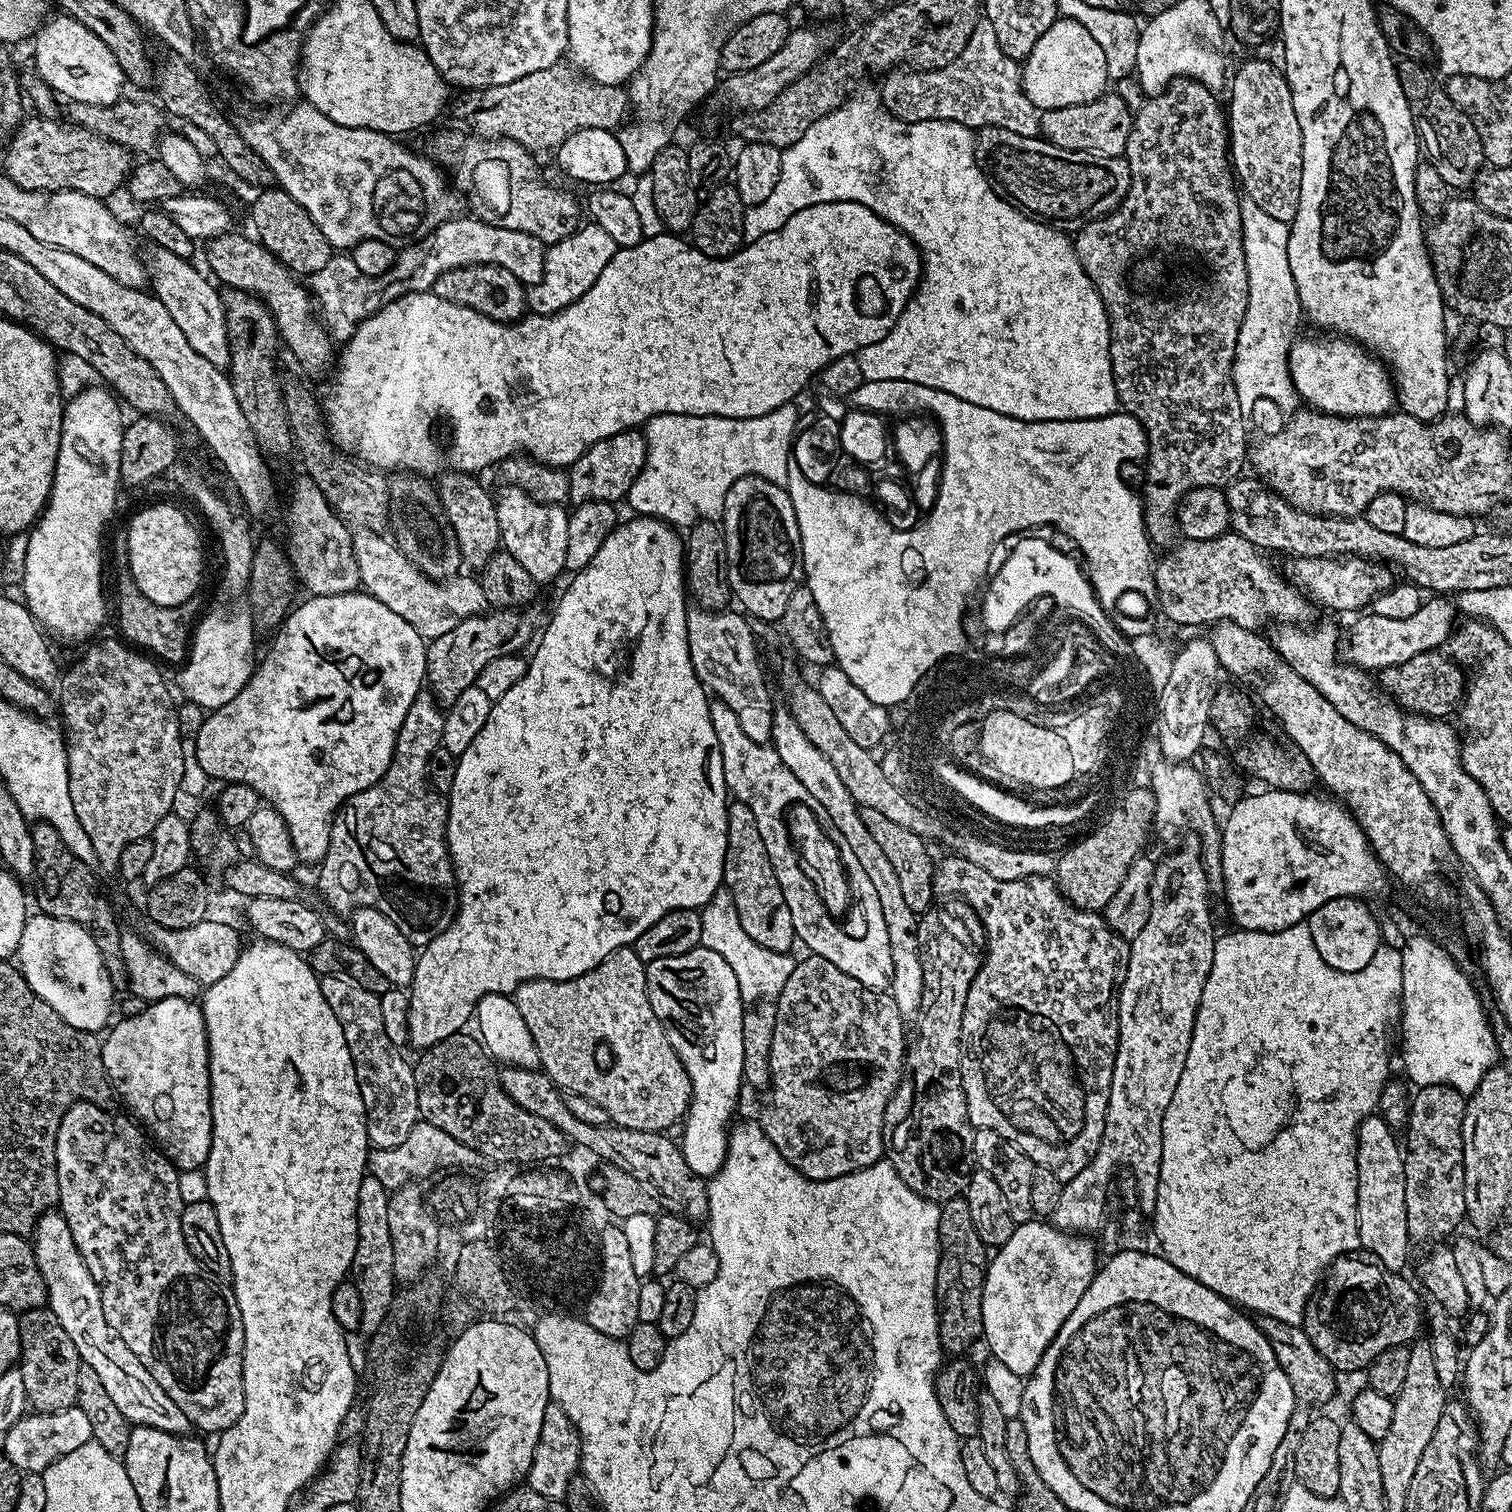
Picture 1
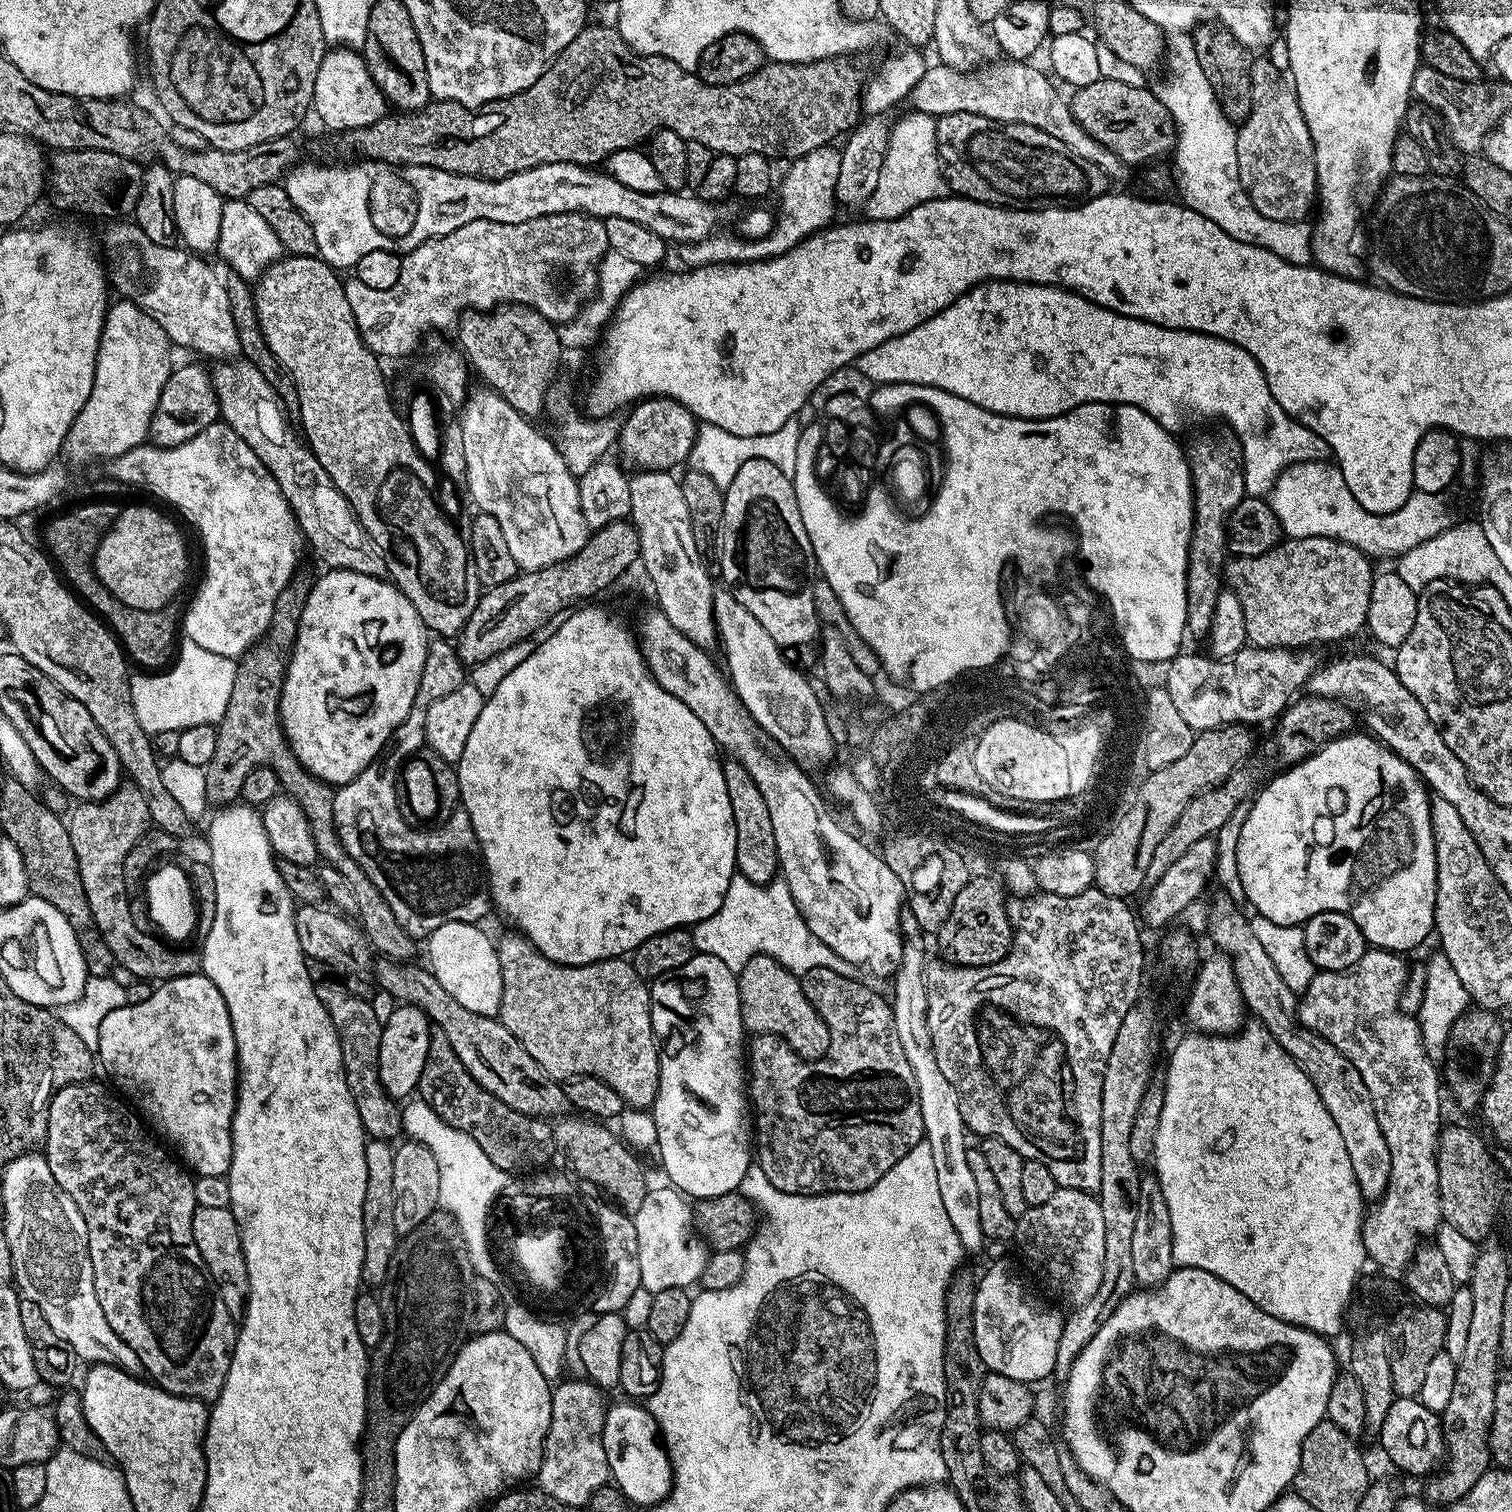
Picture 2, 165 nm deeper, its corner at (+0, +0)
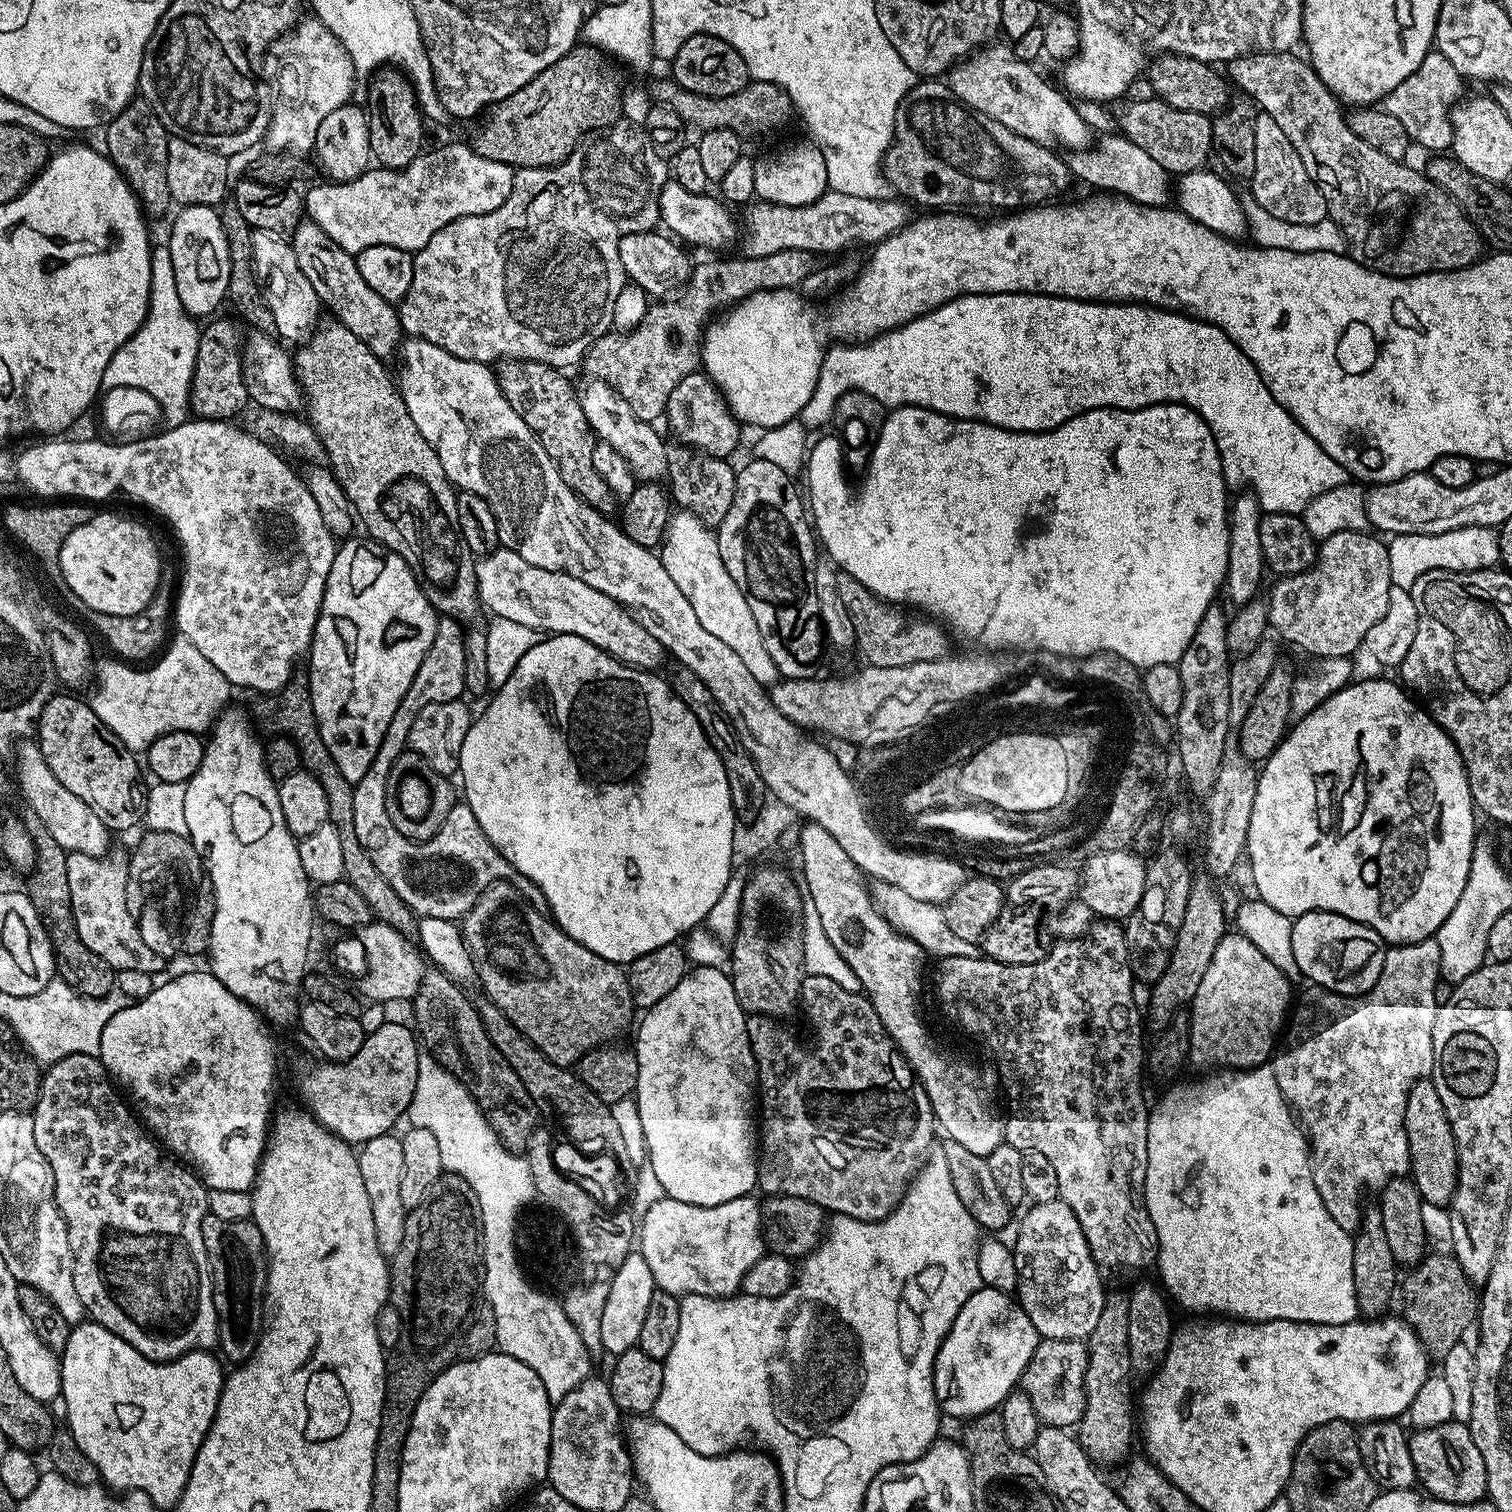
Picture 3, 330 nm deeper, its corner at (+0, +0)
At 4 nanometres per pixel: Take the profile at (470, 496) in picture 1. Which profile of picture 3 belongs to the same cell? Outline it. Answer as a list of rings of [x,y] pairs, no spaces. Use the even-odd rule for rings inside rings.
[[[301,219],[291,233],[290,243],[298,260],[299,269],[314,288],[321,305],[335,315],[340,324],[357,335],[376,357],[388,360],[399,351],[404,338],[397,307],[386,302],[366,283],[358,270],[355,255],[340,246],[312,220]]]

